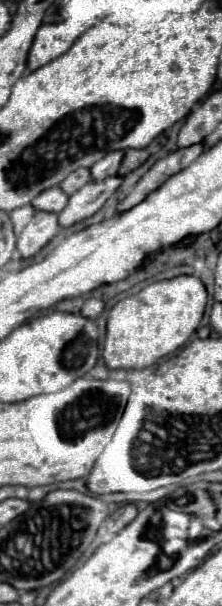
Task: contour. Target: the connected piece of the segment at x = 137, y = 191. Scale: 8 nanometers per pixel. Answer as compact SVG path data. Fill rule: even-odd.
M197 143L193 147L187 149L177 149L175 153L169 153L167 157L159 159L141 179L139 183L133 187L133 191L117 205L117 213L125 213L131 207L139 205L141 201L145 201L153 191L157 191L169 177L177 175L179 171L183 171L189 163L193 163L199 155L203 153L203 145Z

